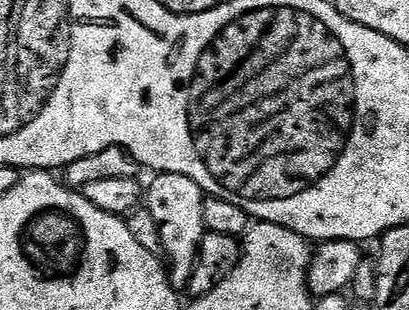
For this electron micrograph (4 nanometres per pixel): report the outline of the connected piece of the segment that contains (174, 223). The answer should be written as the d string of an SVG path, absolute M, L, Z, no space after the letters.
M157 173L153 178L156 179L146 186L146 209L152 213L154 220L158 220L158 232L162 232L164 254L170 263L172 286L177 292L184 292L187 291L188 281L196 267L200 242L206 233L202 220L202 204L206 195L198 184L194 184L194 180L181 174Z

